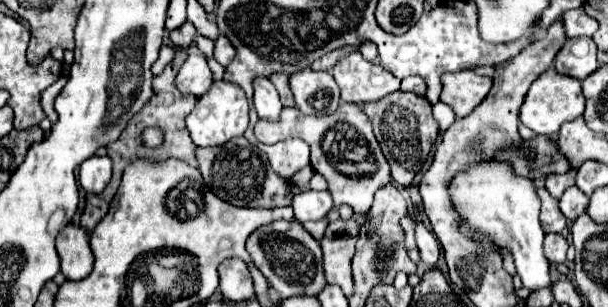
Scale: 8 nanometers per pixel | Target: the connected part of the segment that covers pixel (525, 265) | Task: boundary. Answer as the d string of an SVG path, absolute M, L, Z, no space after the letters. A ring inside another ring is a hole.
M479 161L467 165L449 183L449 197L453 209L461 217L463 225L491 241L499 249L509 249L513 255L517 275L523 285L537 291L551 283L549 263L543 257L543 229L539 223L539 195L533 179L515 173L509 161Z

